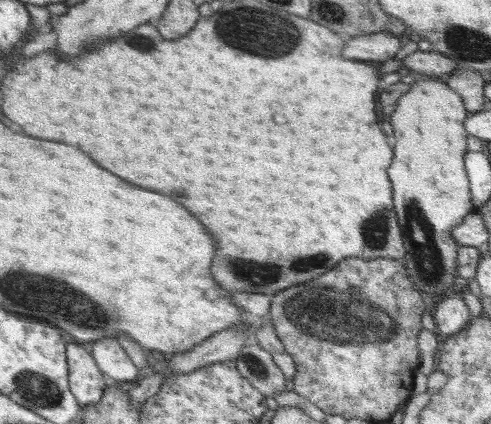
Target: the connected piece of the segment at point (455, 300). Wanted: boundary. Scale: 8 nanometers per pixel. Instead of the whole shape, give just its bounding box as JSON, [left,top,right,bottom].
[434,290,471,338]

